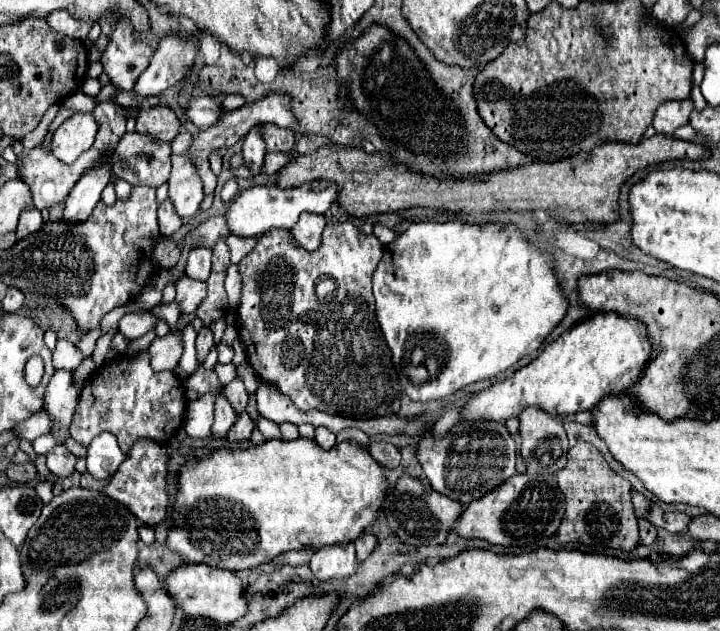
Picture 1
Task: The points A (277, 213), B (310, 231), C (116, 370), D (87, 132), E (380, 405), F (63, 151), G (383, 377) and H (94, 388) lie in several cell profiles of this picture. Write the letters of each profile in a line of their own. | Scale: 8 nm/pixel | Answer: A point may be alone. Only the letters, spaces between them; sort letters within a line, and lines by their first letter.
A
B
C H
D F
E G

